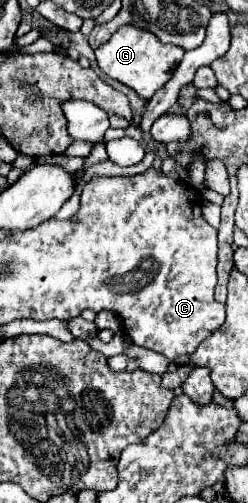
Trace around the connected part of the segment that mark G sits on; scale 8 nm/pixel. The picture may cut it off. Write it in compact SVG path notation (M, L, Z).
M125 25L101 49L95 49L97 65L101 67L101 71L121 81L123 85L131 87L143 99L151 99L153 93L171 79L173 67L177 67L177 63L183 59L183 53L185 53L185 49L177 45L165 45L161 41L159 41L159 51L153 51L151 37L153 35L149 31L141 31L137 27Z

